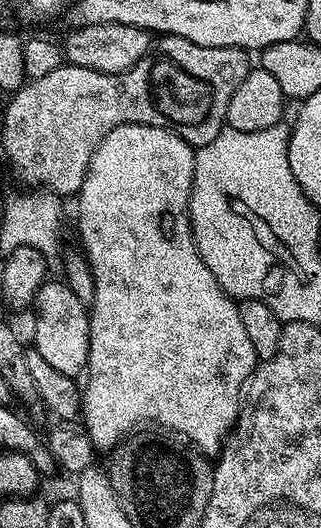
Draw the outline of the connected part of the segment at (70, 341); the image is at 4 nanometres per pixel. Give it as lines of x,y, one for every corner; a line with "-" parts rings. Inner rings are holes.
46,280
35,293
35,310
37,318
33,321
32,348
37,349
48,366
55,367
63,375
71,378
84,370
89,363
89,315
90,310
71,291
64,280

